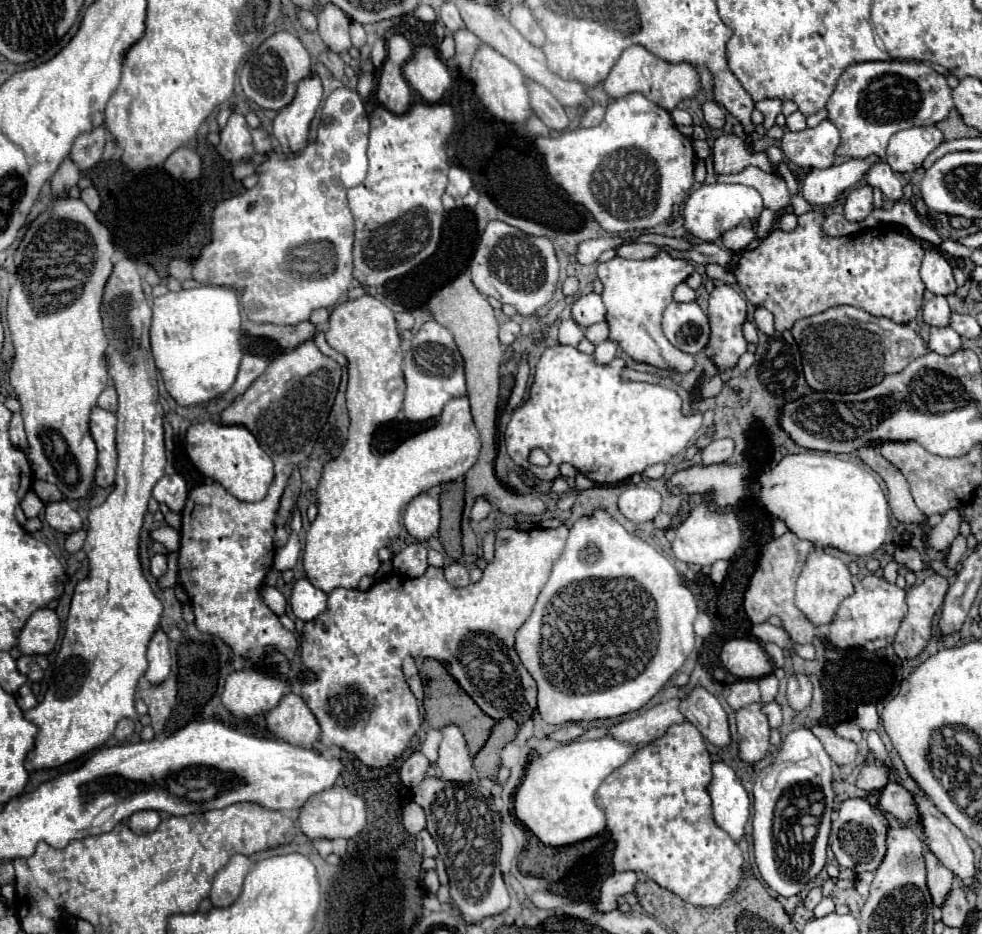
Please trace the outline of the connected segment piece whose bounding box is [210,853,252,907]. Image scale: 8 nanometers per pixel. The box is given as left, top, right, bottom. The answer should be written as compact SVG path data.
M240 853L232 855L230 863L214 877L212 893L210 893L210 901L214 907L228 907L236 901L250 867L252 867L250 857Z

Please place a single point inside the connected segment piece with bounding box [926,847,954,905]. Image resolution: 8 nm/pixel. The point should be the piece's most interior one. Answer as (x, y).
(940, 880)

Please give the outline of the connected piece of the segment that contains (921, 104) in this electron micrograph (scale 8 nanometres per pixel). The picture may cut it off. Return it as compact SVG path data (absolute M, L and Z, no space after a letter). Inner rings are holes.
M864 61L854 63L840 75L826 109L828 119L840 131L836 155L866 159L876 155L886 157L888 139L908 127L936 125L948 117L954 107L946 77L934 73L932 67L918 61Z

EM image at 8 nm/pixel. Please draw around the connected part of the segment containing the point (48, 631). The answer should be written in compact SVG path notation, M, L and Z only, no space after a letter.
M38 609L24 625L18 647L24 655L48 655L58 639L60 619L52 609Z

